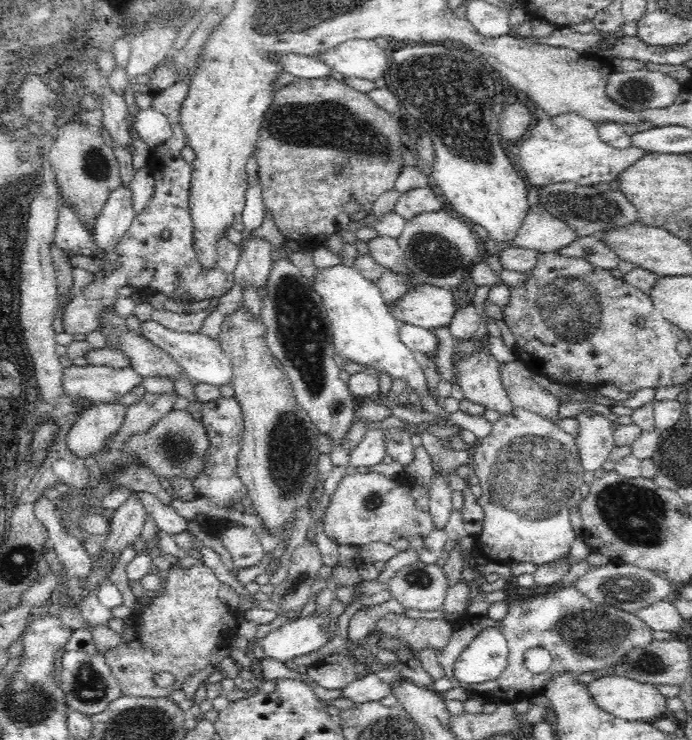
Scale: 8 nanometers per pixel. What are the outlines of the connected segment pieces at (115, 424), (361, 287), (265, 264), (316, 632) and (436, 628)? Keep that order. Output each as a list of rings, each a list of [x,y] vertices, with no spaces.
[[[94,403],[89,409],[79,414],[76,424],[68,430],[68,436],[66,436],[67,448],[78,457],[86,458],[96,453],[110,436],[113,436],[122,428],[126,409],[127,407],[123,404]]]
[[[342,263],[331,267],[317,268],[311,282],[313,289],[321,296],[324,303],[331,324],[335,348],[343,352],[346,358],[362,364],[362,366],[384,371],[391,376],[392,380],[404,379],[407,382],[407,390],[415,390],[420,398],[418,409],[445,418],[445,423],[450,423],[449,420],[451,420],[452,424],[459,425],[464,430],[470,430],[477,439],[484,439],[490,435],[493,423],[486,421],[484,415],[468,415],[461,413],[460,410],[456,413],[446,413],[436,403],[436,398],[428,392],[425,372],[414,359],[413,351],[406,348],[406,345],[400,340],[401,323],[392,316],[377,283],[362,277],[358,269]]]
[[[252,235],[243,241],[243,251],[233,272],[235,282],[240,284],[243,290],[248,287],[264,288],[272,270],[272,247],[268,240],[258,236]]]
[[[329,611],[288,621],[262,638],[260,644],[263,646],[264,656],[287,664],[296,656],[304,656],[322,648],[330,638],[330,633],[322,629],[328,622]]]
[[[388,612],[372,628],[374,635],[388,635],[400,639],[402,645],[419,650],[440,651],[452,636],[452,624],[444,619],[412,619],[405,615]]]

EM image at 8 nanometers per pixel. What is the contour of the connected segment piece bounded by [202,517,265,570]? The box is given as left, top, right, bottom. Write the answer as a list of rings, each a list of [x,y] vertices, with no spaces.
[[[210,517],[202,525],[208,534],[222,540],[232,557],[234,568],[238,570],[250,568],[259,564],[264,558],[265,552],[256,533],[248,527],[230,519],[214,519],[214,517]]]

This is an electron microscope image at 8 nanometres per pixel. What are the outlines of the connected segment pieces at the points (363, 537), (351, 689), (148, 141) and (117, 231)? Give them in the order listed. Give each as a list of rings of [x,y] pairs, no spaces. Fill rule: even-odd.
[[[365,469],[342,478],[323,518],[324,534],[340,546],[356,545],[361,548],[369,542],[388,544],[395,538],[420,545],[435,528],[435,524],[429,512],[416,508],[411,489],[412,483],[404,474],[387,478]]]
[[[378,670],[367,674],[363,679],[349,682],[342,689],[342,697],[350,698],[354,703],[376,702],[384,698],[394,688],[396,673],[389,670]]]
[[[148,108],[140,110],[133,119],[131,127],[142,140],[142,149],[151,149],[164,144],[172,136],[170,122],[164,114]]]
[[[121,185],[115,188],[106,199],[102,207],[100,216],[97,216],[93,235],[95,236],[94,244],[102,249],[102,253],[107,255],[119,243],[120,237],[125,235],[128,230],[132,219],[135,217],[134,207],[132,207],[132,189],[130,185]]]

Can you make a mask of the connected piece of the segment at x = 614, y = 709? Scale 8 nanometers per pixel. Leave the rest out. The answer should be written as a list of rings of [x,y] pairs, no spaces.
[[[614,675],[603,676],[587,684],[592,700],[604,712],[622,720],[654,722],[664,718],[668,710],[666,697],[653,684],[644,684],[630,678]]]

